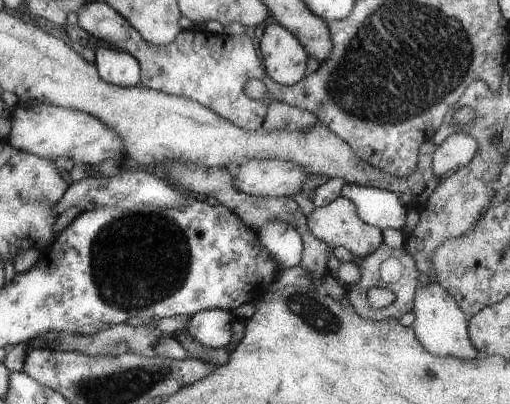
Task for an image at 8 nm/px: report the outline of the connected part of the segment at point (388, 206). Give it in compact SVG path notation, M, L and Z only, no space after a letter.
M351 185L342 187L342 196L349 198L360 216L379 229L404 231L408 207L401 203L398 195L389 190L371 186Z

